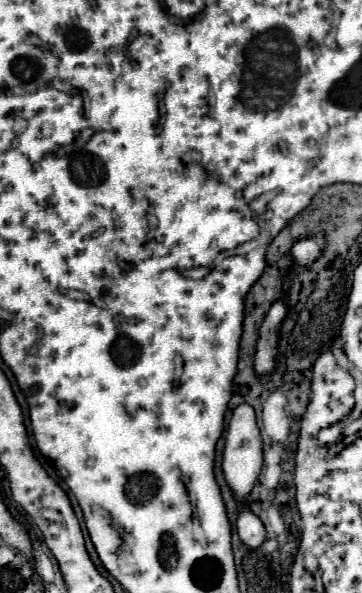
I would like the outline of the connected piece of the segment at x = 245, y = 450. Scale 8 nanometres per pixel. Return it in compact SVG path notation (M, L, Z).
M240 404L232 412L232 420L228 424L226 432L226 446L224 446L224 458L226 458L226 482L230 486L234 496L240 501L246 500L252 486L258 480L258 474L262 470L262 438L260 430L256 426L256 414L250 404Z

